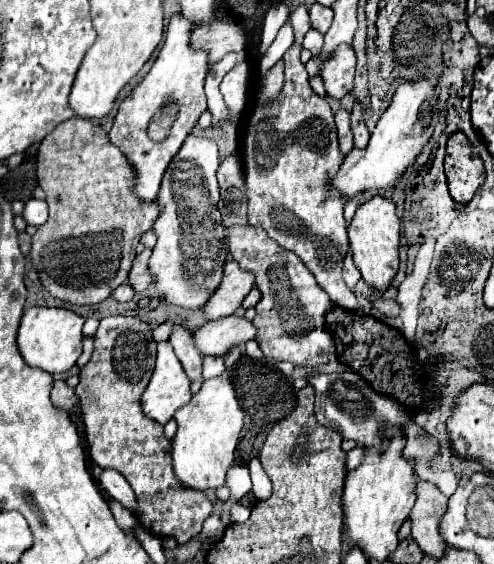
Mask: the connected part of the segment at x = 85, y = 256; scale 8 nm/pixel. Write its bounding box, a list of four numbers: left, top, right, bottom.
[30,117,158,305]

